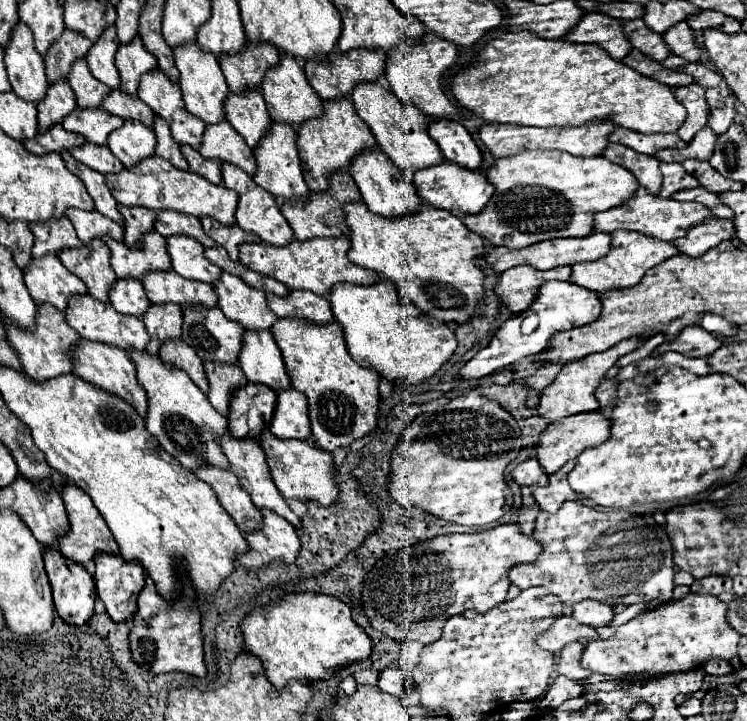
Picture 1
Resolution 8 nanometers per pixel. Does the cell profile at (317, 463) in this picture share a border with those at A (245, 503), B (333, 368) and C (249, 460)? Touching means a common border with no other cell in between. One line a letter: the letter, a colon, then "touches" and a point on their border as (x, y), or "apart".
A: apart
B: touches (323, 448)
C: touches (269, 471)

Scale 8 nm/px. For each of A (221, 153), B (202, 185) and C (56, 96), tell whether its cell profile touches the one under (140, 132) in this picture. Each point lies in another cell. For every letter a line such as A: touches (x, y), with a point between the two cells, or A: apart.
A: apart
B: touches (138, 161)
C: apart

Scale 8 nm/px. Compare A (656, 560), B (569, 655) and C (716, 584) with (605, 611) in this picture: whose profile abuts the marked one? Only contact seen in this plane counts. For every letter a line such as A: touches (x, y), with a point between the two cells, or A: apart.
A: touches (596, 600)
B: apart
C: apart

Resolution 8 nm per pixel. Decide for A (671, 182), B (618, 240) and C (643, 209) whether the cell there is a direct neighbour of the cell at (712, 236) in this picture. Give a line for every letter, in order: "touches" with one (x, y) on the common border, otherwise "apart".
A: apart
B: touches (676, 246)
C: touches (689, 228)

